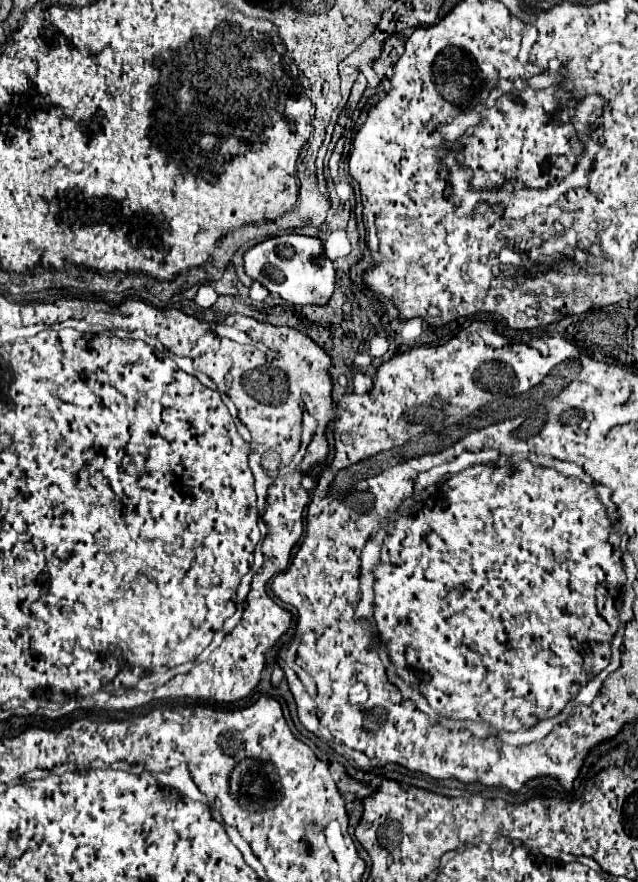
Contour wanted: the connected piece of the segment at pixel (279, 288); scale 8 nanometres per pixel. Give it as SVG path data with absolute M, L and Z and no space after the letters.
M275 236L255 244L243 254L245 274L263 284L271 294L281 296L289 304L327 304L335 286L335 268L325 256L319 238L311 236Z

